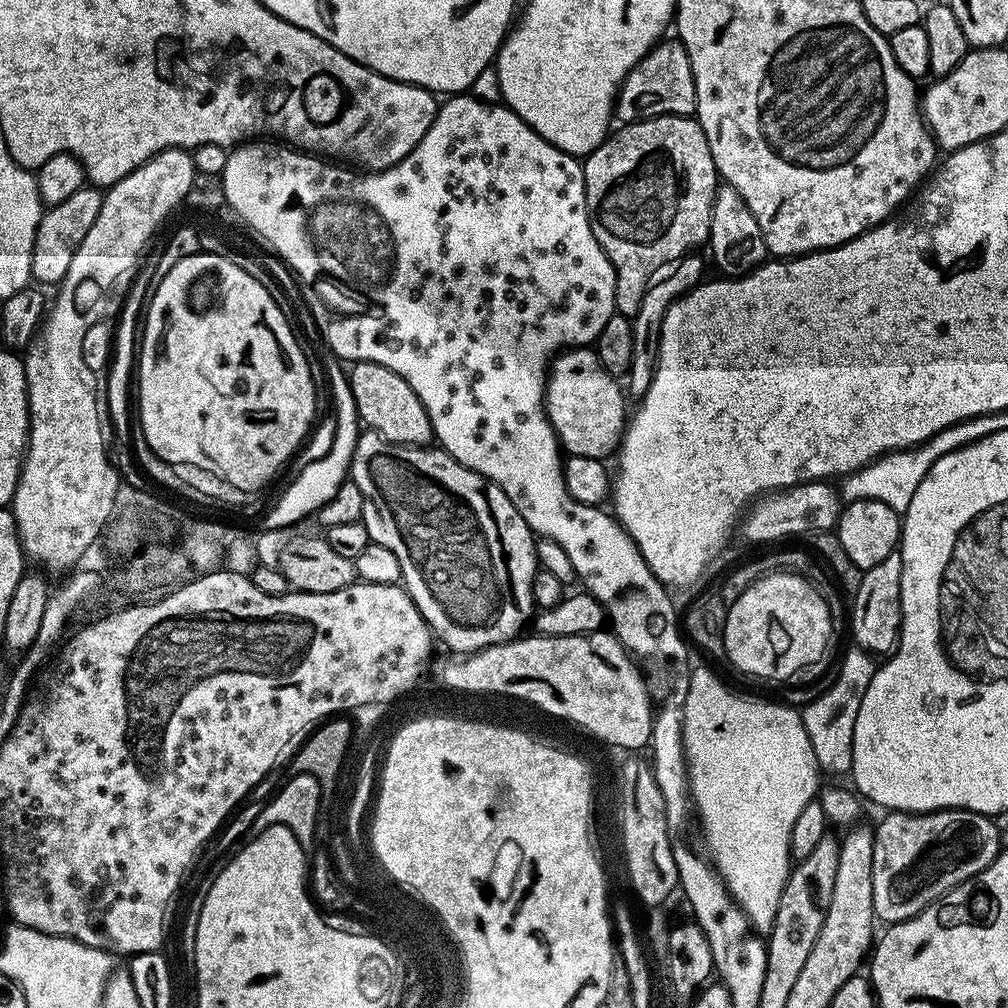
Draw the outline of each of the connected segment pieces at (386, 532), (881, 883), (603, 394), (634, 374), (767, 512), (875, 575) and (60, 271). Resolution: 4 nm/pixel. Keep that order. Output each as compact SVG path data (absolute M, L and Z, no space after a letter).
M364 430L359 433L357 446L353 452L352 465L350 469L350 478L362 490L362 502L364 503L364 515L362 523L368 531L368 538L371 543L378 546L384 546L398 558L401 567L402 587L407 592L408 597L418 606L422 618L432 629L435 639L440 640L449 648L452 654L467 654L477 652L486 646L495 644L504 644L507 640L515 640L525 631L524 623L531 621L534 616L534 605L532 603L532 579L535 578L538 571L536 559L537 541L534 539L534 533L528 527L528 523L514 510L510 498L502 494L494 482L490 482L482 474L462 466L452 455L444 451L439 446L406 446L405 444L391 444L384 440L377 432Z
M943 808L940 812L894 812L889 811L888 816L879 825L875 825L874 831L874 910L876 911L877 921L885 925L901 924L902 921L908 920L911 916L917 916L922 910L930 907L935 900L941 900L944 895L952 888L957 888L962 882L973 880L1002 850L1000 844L1000 832L996 829L996 820L990 816L983 816L981 812L967 812L964 808Z
M591 347L569 348L561 351L551 361L548 378L544 385L544 410L548 413L550 426L556 431L561 449L568 456L581 456L595 460L611 457L619 449L620 438L624 434L626 423L624 400L626 401L626 392L621 381L606 371L598 354Z
M689 254L680 257L659 279L649 283L648 289L644 291L639 310L637 310L635 316L631 317L634 350L630 354L630 366L626 373L626 392L629 397L639 398L644 396L654 378L656 359L658 358L658 342L660 341L660 331L662 330L662 318L666 314L666 310L679 296L686 295L691 288L695 288L697 284L705 279L704 260L696 255L700 254Z
M809 480L793 488L781 488L761 495L742 517L745 538L752 544L764 544L767 540L784 540L787 536L800 536L803 532L833 531L842 511L842 497L833 485L831 488L828 484L831 483Z
M899 551L890 553L878 566L870 566L861 575L858 590L850 600L850 628L855 647L864 649L869 654L884 652L888 654L895 649L900 639L900 591L902 590L902 558Z
M85 186L66 202L58 202L58 206L48 208L38 226L38 234L34 238L34 254L32 255L32 280L40 286L59 285L70 270L70 262L74 262L74 254L78 246L82 246L82 238L94 226L94 218L98 218L98 210L102 210L104 192L95 186Z

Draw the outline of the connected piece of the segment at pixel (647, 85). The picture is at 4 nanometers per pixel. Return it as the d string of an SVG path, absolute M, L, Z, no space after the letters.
M665 39L651 48L634 66L634 70L626 74L620 93L616 95L614 116L617 121L633 124L655 116L692 116L695 113L696 91L690 58L679 39L671 39Z

